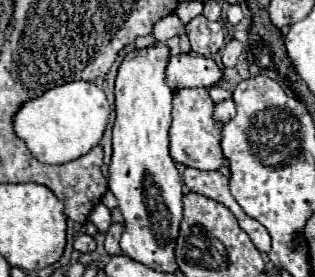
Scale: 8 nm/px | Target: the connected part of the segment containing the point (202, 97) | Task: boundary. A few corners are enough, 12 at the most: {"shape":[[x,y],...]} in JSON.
{"shape":[[207,89],[173,93],[169,131],[175,163],[223,165],[223,123]]}

